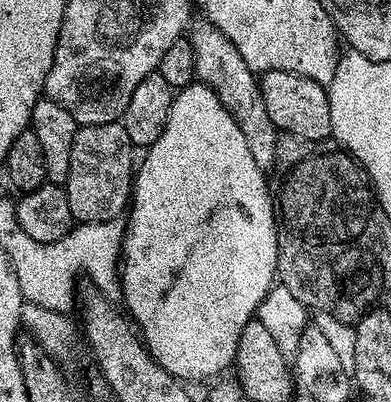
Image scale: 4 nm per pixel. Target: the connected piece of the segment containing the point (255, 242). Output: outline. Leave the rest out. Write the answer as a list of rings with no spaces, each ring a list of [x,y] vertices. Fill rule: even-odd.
[[[203,84],[183,87],[173,97],[170,116],[166,116],[166,128],[162,128],[162,136],[158,136],[158,140],[154,140],[154,144],[148,147],[145,163],[135,171],[130,213],[126,218],[118,263],[119,293],[124,294],[125,307],[123,306],[123,309],[126,311],[127,317],[134,323],[145,349],[148,350],[148,355],[164,371],[174,375],[178,380],[189,380],[188,378],[212,380],[219,375],[216,374],[219,370],[224,370],[227,366],[229,369],[236,360],[242,328],[246,328],[246,324],[253,321],[262,300],[274,285],[276,261],[278,260],[276,212],[269,179],[267,182],[264,178],[267,178],[265,171],[260,170],[258,164],[254,164],[254,156],[250,156],[250,147],[246,144],[246,136],[242,136],[242,128],[238,128],[234,116],[230,116],[230,112],[226,112],[222,100],[218,100],[215,92]]]

